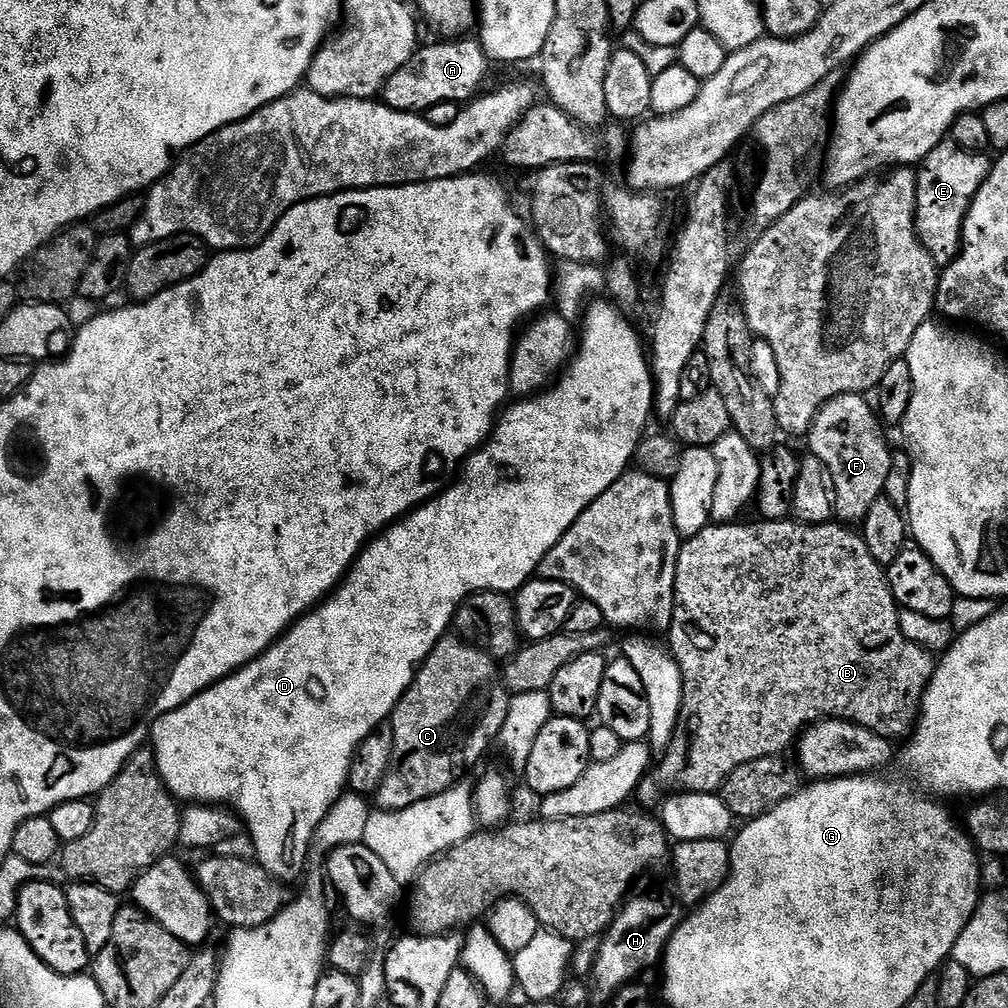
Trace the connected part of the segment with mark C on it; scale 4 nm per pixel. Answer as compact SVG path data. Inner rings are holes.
M445 634L430 650L430 654L419 665L412 685L402 694L402 698L392 711L390 723L394 734L392 768L374 794L377 809L385 812L406 810L414 802L434 798L461 779L467 768L472 768L488 752L488 747L497 743L502 722L506 722L506 710L510 693L504 687L501 669L497 661L487 651L469 644L456 634Z

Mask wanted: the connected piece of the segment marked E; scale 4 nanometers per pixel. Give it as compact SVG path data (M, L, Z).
M941 142L937 148L930 150L925 160L921 160L916 172L916 233L930 258L942 270L960 253L960 241L964 235L964 219L970 210L970 202L974 194L986 182L990 167L989 157L985 154L970 154L957 144Z

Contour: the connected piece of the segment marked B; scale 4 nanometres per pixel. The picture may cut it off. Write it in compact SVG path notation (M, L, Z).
M795 519L786 520L766 520L755 522L756 524L740 524L741 522L729 522L726 524L709 523L707 528L703 528L697 536L689 536L680 545L678 562L676 563L676 601L672 611L672 626L666 633L667 643L670 645L671 653L678 666L681 668L682 682L684 683L684 693L682 694L681 712L677 720L676 729L673 732L672 740L668 747L662 752L658 763L644 777L638 789L638 800L641 800L643 807L648 810L655 809L669 794L680 792L714 792L719 793L720 787L738 770L738 766L746 766L746 762L754 762L754 758L766 758L767 756L778 756L788 751L800 739L800 733L808 727L809 724L815 724L817 720L849 720L855 724L861 724L866 730L874 730L879 736L897 738L896 736L907 737L915 729L916 717L920 706L920 699L924 697L924 692L928 688L928 683L932 681L932 675L936 672L937 661L933 653L922 650L922 646L914 646L906 634L902 634L900 625L900 613L902 611L899 604L896 603L894 594L888 585L887 571L878 562L874 562L870 550L866 550L866 542L859 531L851 532L851 527L845 526L840 522L829 522L827 524L801 524Z

